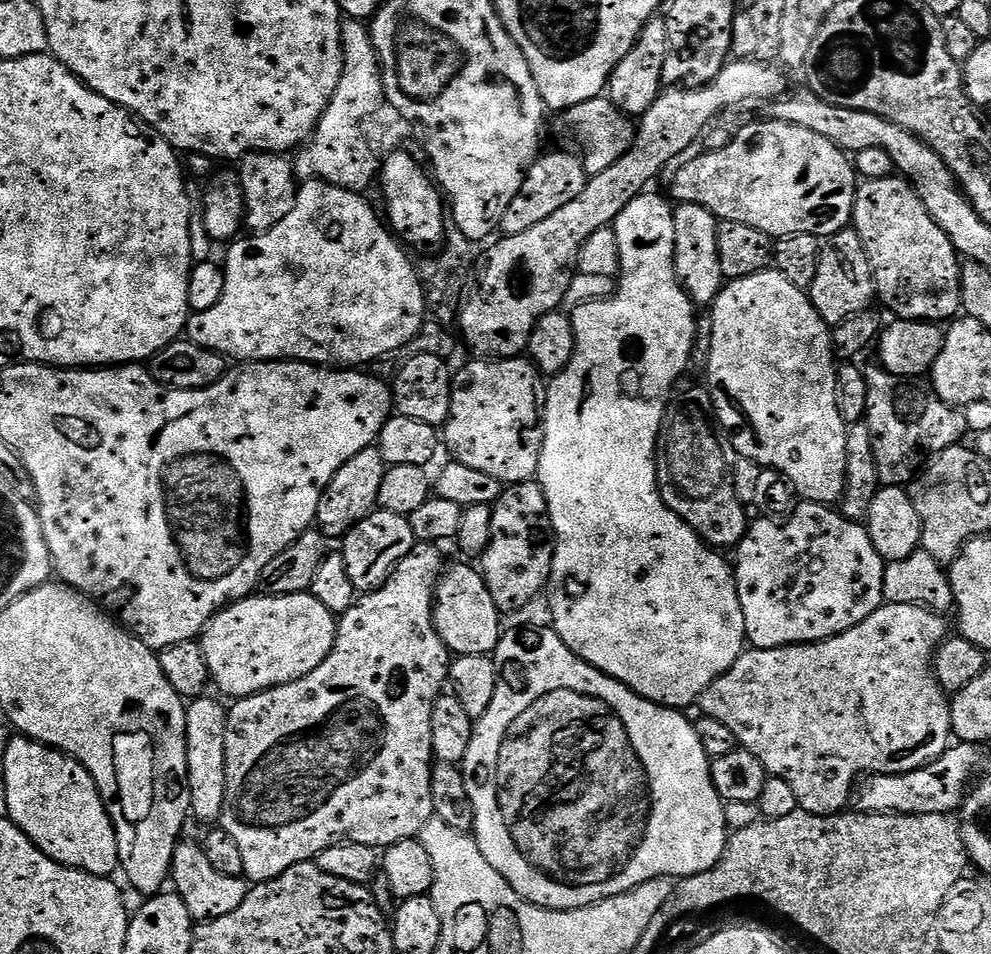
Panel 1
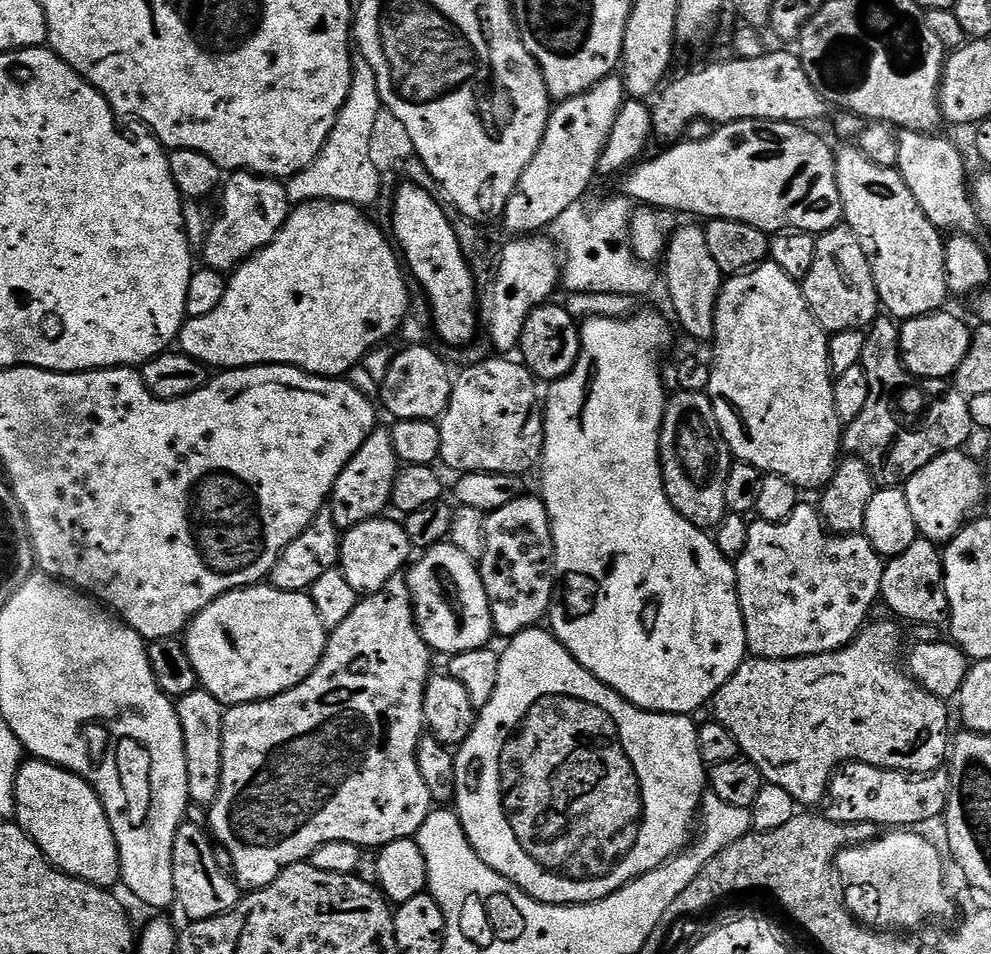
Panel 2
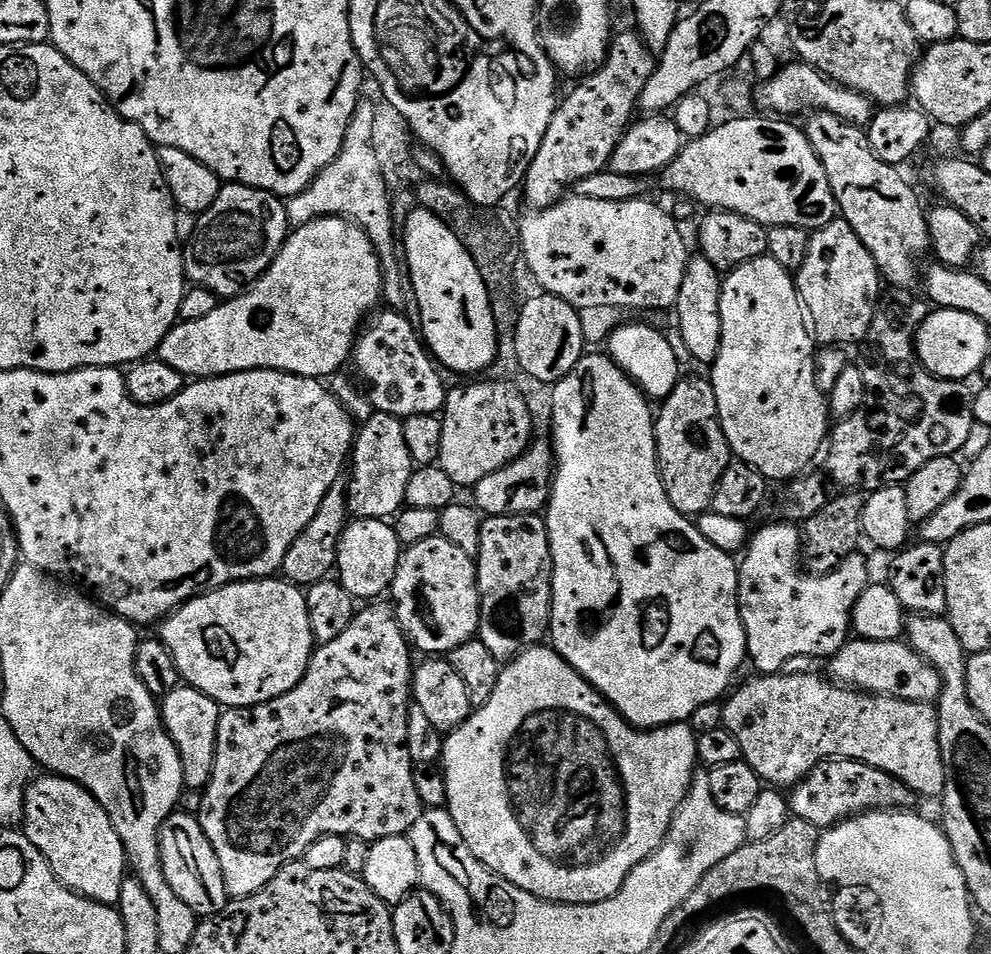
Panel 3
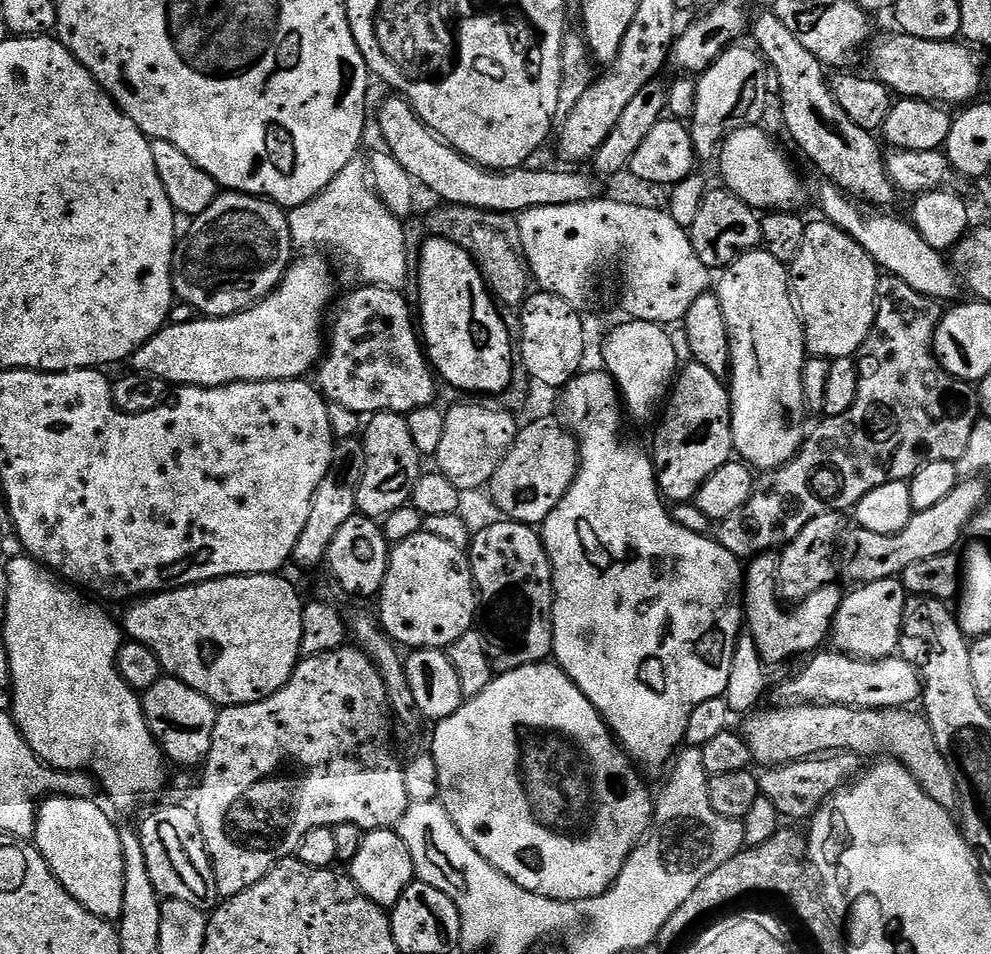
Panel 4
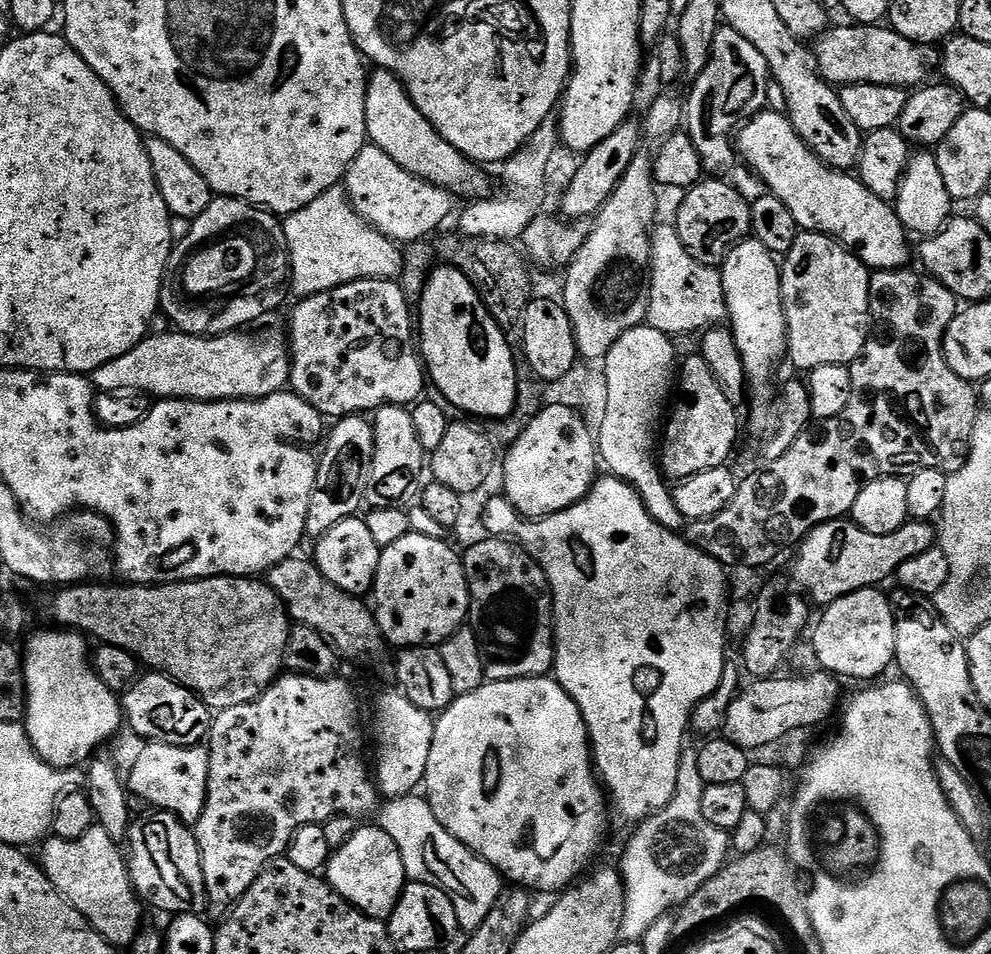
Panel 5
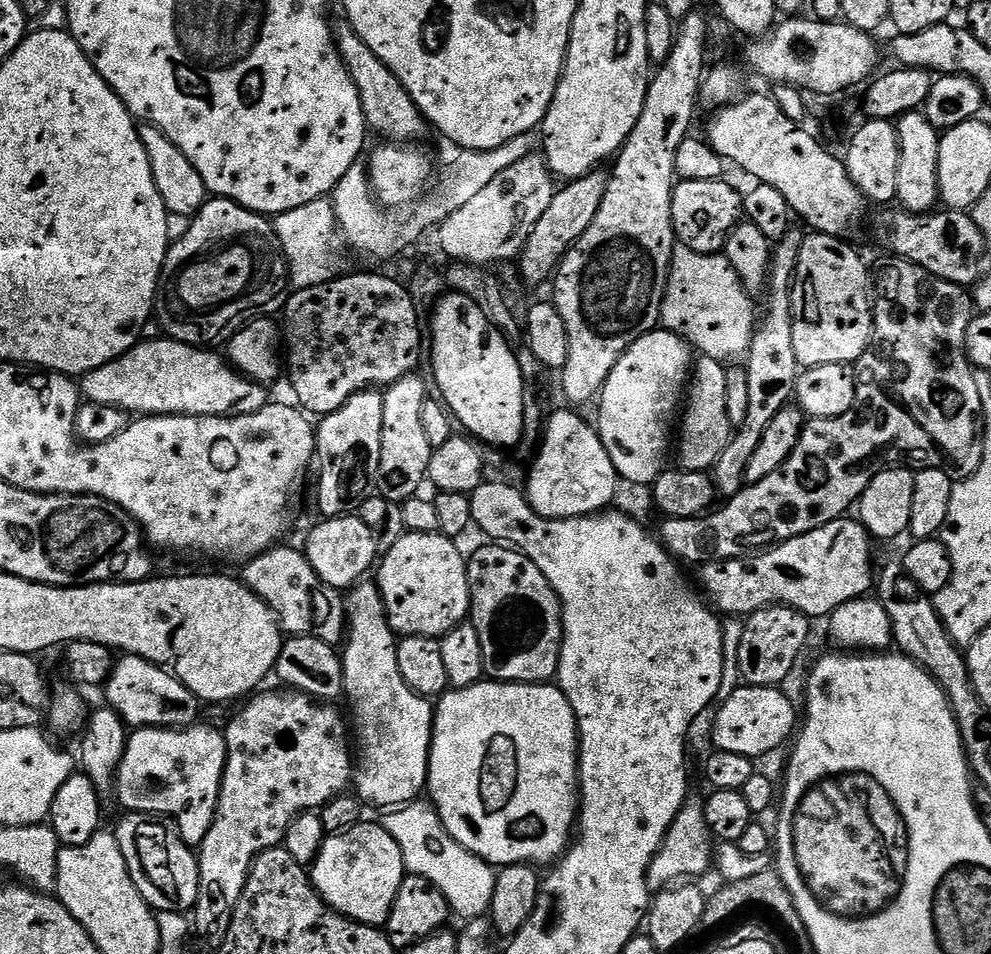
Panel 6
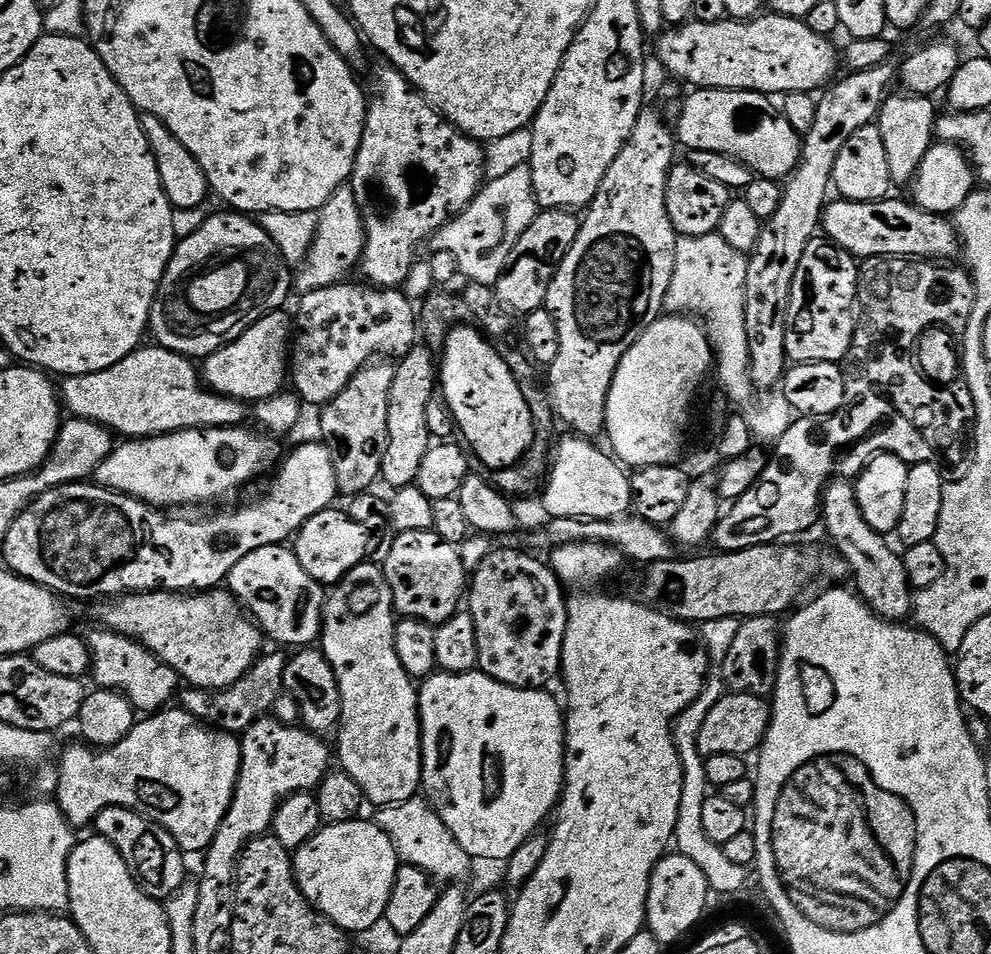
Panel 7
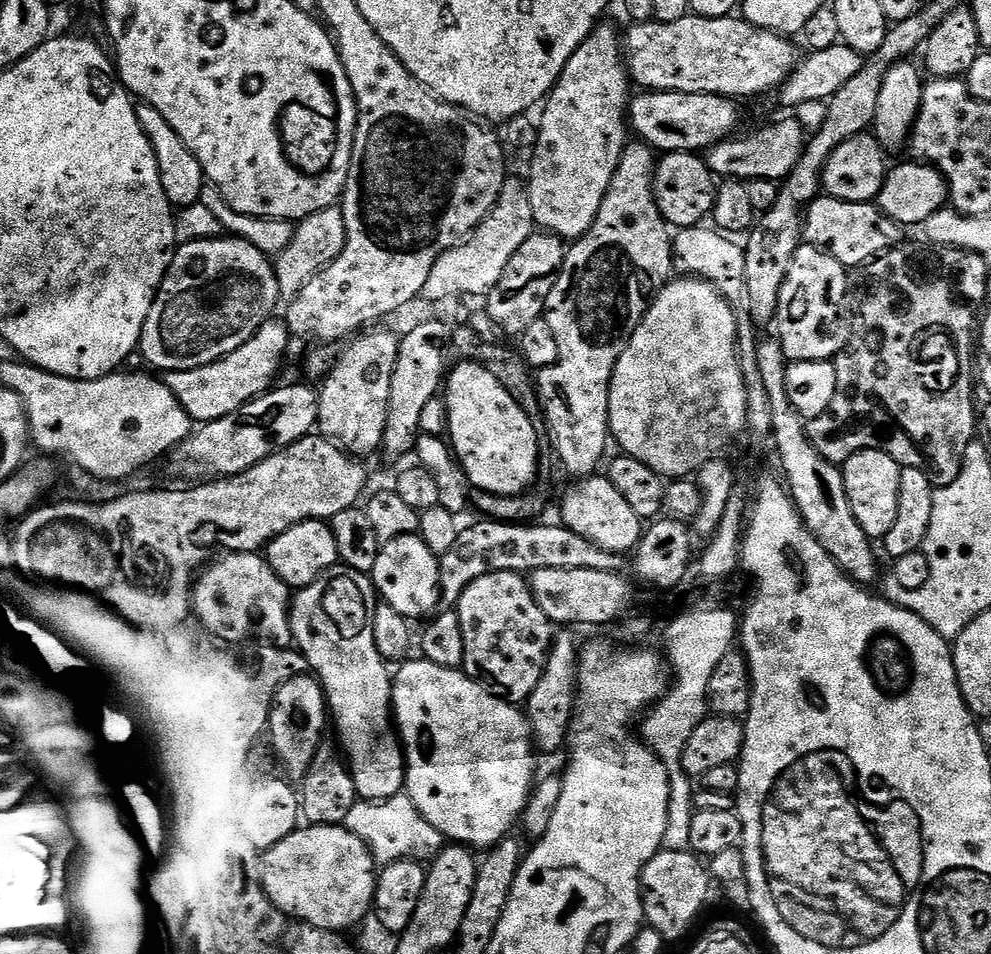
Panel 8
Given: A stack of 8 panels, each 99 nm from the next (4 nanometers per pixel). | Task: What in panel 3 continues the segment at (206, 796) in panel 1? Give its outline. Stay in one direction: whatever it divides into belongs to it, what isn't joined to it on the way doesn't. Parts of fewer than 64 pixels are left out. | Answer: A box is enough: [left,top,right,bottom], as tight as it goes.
[159,686,222,790]

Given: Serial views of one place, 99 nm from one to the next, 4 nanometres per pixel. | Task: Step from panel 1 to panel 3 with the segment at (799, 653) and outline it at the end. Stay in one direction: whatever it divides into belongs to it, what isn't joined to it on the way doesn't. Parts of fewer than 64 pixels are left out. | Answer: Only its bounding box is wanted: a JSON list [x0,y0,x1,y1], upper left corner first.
[723,672,946,797]

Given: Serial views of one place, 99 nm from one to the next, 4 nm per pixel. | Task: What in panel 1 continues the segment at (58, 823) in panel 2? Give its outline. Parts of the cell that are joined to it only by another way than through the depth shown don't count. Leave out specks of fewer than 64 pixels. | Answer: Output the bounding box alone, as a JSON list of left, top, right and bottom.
[2,734,120,877]

